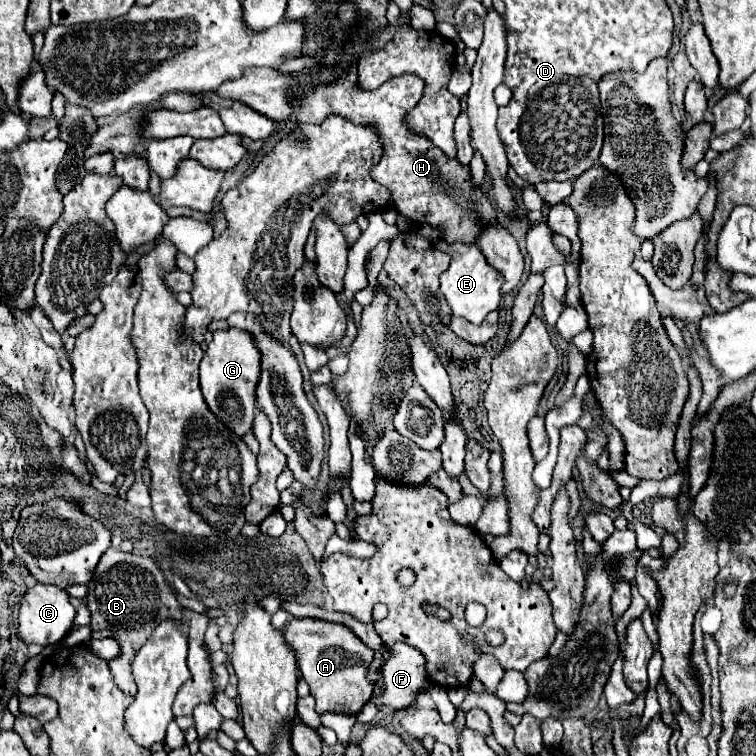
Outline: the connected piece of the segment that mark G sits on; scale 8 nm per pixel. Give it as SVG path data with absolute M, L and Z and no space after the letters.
M229 326L227 330L213 332L213 342L207 346L205 356L199 364L201 392L209 408L237 434L243 436L251 430L253 416L257 410L257 382L261 372L261 352L251 332Z

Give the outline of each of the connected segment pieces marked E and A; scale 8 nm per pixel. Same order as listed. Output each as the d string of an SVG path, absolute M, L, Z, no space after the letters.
M444 240L434 243L440 251L451 254L451 266L441 276L441 292L445 294L453 316L467 318L473 324L483 324L485 316L499 308L501 304L501 286L505 278L497 268L491 268L477 244L447 244Z
M293 618L285 626L283 634L297 656L301 678L309 684L311 694L317 700L317 712L359 714L373 694L373 684L369 682L367 672L375 658L375 652L365 646L345 624L325 620Z

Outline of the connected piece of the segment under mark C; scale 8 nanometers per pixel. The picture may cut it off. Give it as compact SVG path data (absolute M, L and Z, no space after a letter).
M35 584L33 588L27 588L27 592L21 596L19 604L19 636L31 644L55 644L59 642L67 630L71 628L75 620L75 606L71 604L71 598L65 590L53 584Z

